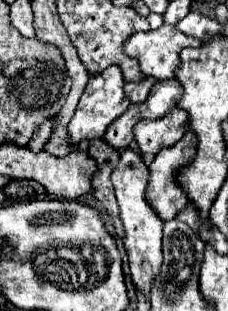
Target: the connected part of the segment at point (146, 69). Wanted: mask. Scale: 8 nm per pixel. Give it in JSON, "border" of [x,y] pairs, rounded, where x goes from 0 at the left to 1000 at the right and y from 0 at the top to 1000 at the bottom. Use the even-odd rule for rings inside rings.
{"border":[[[715,77],[689,96],[575,109],[539,141],[539,167],[610,199],[636,244],[741,257],[768,251],[768,225],[794,206],[785,161],[811,148],[864,154],[882,135],[776,103],[768,84]]]}

